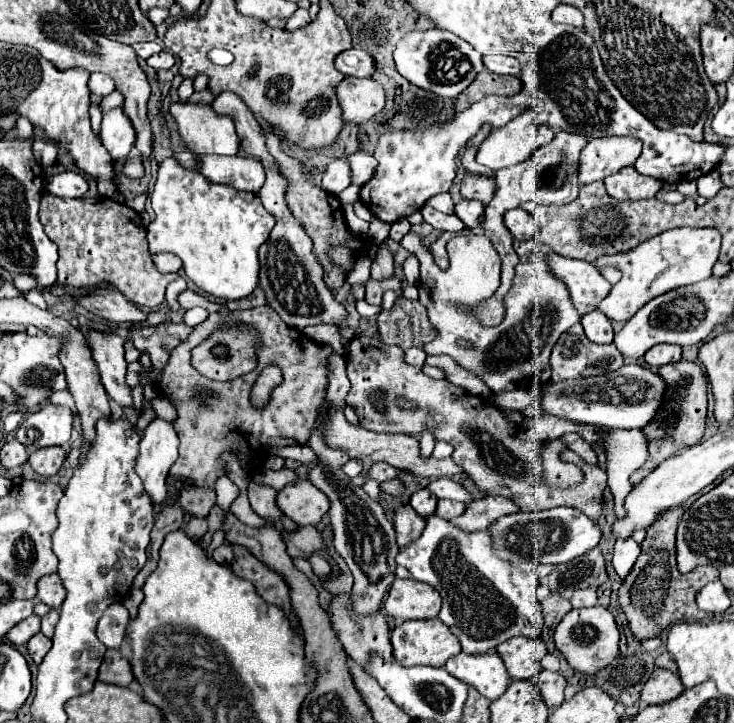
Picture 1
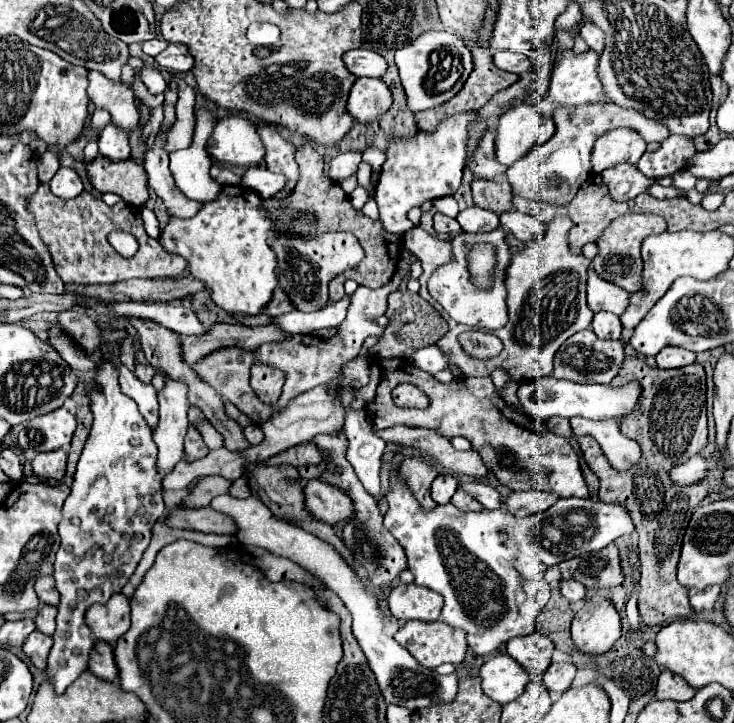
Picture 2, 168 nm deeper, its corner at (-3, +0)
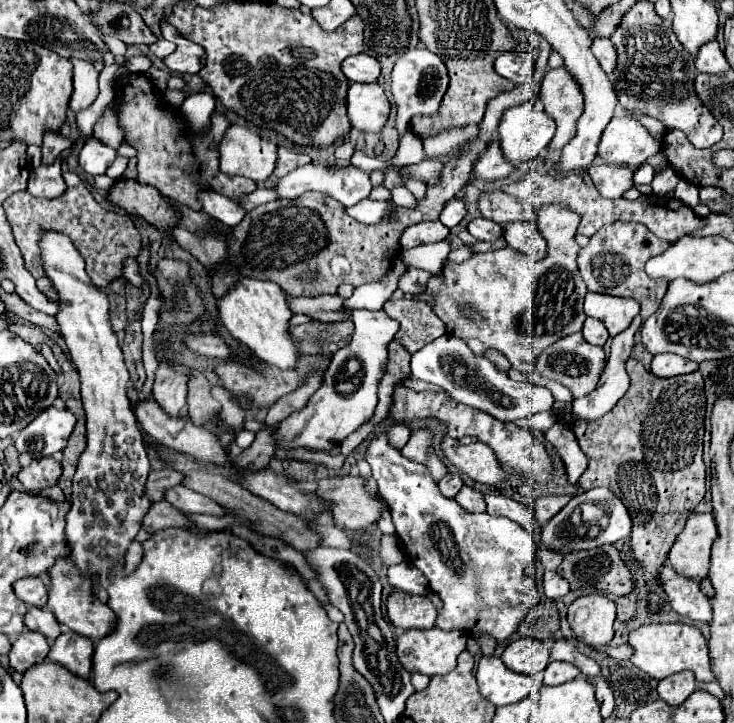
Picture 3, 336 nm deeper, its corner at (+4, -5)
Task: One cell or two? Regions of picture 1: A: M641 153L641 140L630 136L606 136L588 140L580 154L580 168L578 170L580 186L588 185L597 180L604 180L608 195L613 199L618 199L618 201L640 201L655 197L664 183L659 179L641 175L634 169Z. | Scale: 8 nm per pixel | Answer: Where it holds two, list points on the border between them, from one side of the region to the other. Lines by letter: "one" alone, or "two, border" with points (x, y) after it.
A: two, border (633, 166), (623, 166), (609, 174), (604, 180)

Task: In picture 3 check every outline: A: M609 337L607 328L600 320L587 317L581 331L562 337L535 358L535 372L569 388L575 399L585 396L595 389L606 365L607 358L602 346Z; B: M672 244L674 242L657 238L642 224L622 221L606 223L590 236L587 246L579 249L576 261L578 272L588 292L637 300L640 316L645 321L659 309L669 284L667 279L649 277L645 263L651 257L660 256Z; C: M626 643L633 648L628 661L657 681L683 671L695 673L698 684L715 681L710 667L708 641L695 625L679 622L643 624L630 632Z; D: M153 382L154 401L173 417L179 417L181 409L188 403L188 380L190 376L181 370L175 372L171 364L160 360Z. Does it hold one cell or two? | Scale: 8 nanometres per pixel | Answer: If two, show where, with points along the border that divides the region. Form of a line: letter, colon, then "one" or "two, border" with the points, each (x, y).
A: two, border (579, 331), (587, 341), (601, 347)
B: one
C: one
D: one

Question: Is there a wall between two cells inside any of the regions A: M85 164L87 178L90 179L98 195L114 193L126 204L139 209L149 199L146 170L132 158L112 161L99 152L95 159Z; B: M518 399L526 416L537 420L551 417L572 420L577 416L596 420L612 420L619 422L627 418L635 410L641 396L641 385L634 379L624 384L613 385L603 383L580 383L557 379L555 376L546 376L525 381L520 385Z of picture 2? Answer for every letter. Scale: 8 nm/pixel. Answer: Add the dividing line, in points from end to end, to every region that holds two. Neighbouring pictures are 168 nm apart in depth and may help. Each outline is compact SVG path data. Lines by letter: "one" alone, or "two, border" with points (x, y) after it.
A: one
B: one

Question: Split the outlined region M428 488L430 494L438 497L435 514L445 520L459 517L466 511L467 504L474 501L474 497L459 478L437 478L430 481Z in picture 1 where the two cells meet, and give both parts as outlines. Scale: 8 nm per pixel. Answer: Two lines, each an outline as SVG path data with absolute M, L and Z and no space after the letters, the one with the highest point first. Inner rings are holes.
M443 477L431 480L428 484L430 494L434 494L438 499L451 499L465 504L472 503L474 497L462 485L459 478Z
M438 499L437 508L435 510L436 515L440 515L445 520L452 520L459 517L466 511L467 504L452 501L451 499Z

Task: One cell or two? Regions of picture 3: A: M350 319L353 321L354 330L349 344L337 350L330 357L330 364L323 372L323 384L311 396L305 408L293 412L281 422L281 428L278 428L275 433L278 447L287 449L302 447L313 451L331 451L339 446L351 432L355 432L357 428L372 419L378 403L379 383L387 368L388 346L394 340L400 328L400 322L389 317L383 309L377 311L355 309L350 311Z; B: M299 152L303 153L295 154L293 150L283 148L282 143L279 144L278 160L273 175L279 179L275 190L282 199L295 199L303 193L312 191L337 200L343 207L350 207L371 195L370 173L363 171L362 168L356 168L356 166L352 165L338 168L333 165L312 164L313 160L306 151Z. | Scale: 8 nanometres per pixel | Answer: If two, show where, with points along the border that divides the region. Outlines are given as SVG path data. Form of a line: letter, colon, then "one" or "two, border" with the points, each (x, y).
A: one
B: two, border (311, 163), (300, 165), (279, 179)

